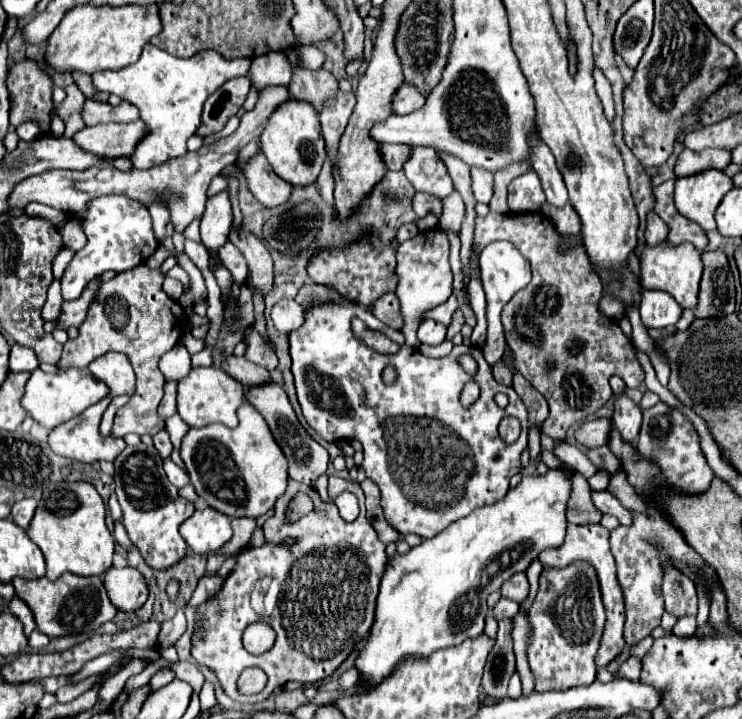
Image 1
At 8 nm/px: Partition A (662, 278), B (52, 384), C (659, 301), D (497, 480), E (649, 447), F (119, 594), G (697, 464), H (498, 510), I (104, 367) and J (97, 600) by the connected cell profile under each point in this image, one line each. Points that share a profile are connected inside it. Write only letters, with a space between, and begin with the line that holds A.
A
B
C
D
E G
F
H
I
J

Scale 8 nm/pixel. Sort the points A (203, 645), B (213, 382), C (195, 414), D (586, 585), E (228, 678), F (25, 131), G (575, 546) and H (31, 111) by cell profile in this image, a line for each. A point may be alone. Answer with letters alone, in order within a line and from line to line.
A E
B C
D
F
G
H

